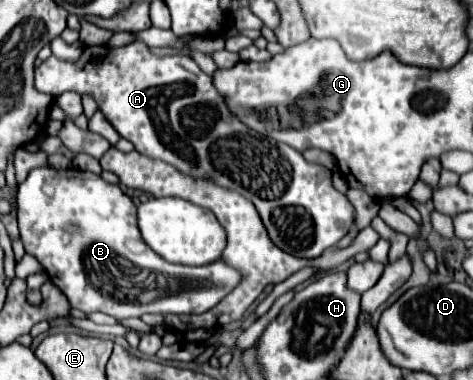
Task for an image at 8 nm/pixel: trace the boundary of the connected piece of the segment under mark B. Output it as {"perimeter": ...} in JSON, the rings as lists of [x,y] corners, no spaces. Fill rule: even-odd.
{"perimeter":[[[51,166],[31,170],[27,180],[19,184],[17,218],[25,252],[41,262],[47,276],[51,276],[49,280],[67,296],[69,304],[85,314],[103,312],[117,320],[143,314],[201,314],[219,304],[243,280],[243,274],[225,260],[205,266],[181,266],[163,260],[141,238],[133,200],[117,184],[109,184],[93,172],[77,168],[55,170]]]}

